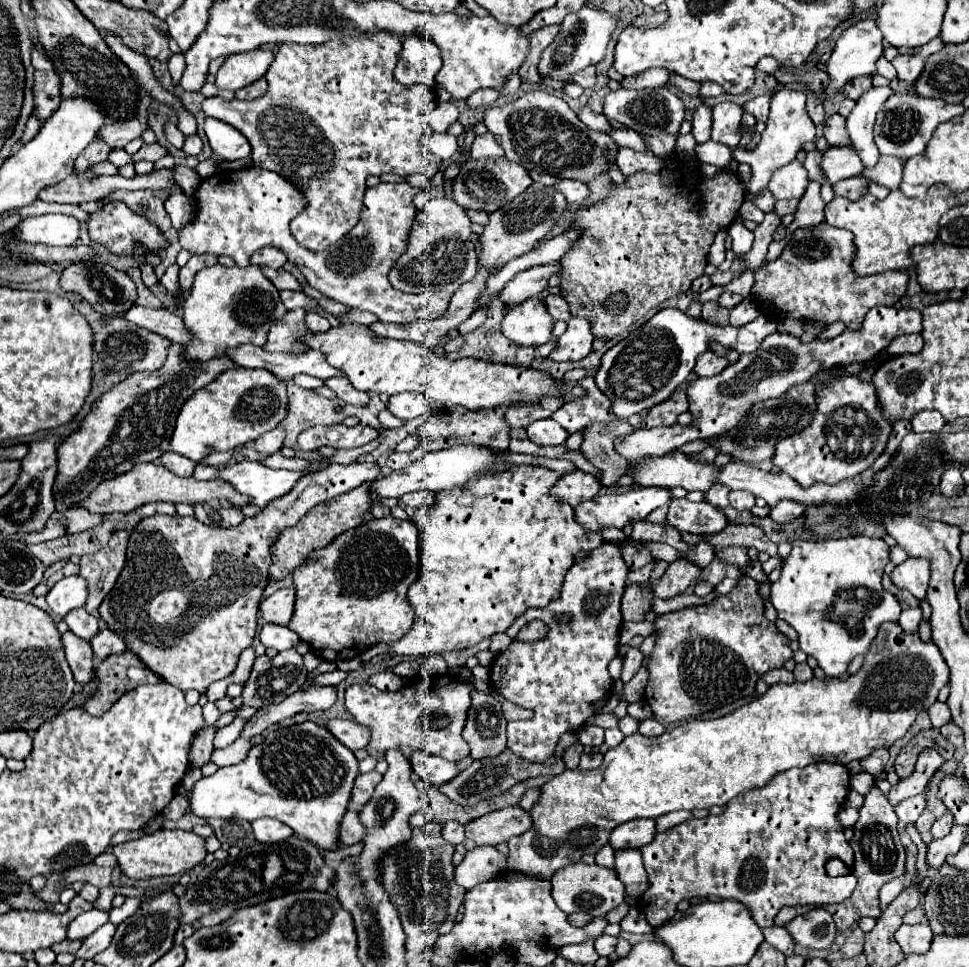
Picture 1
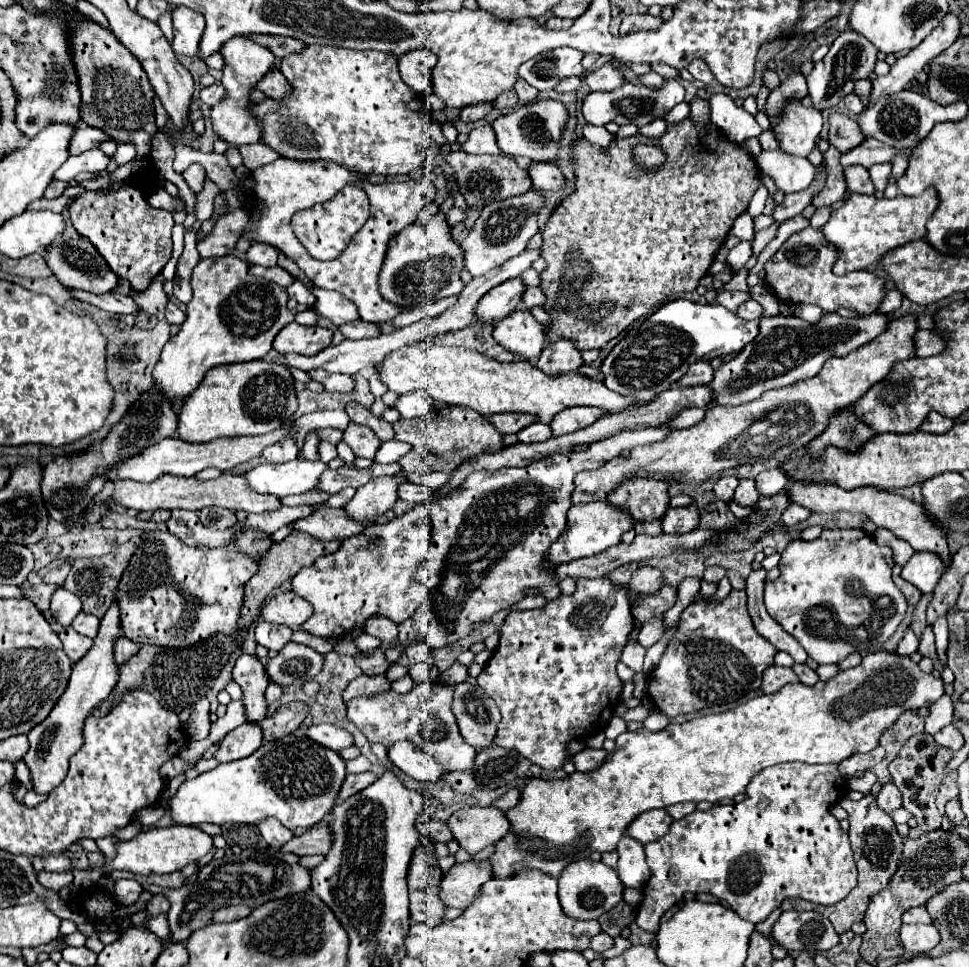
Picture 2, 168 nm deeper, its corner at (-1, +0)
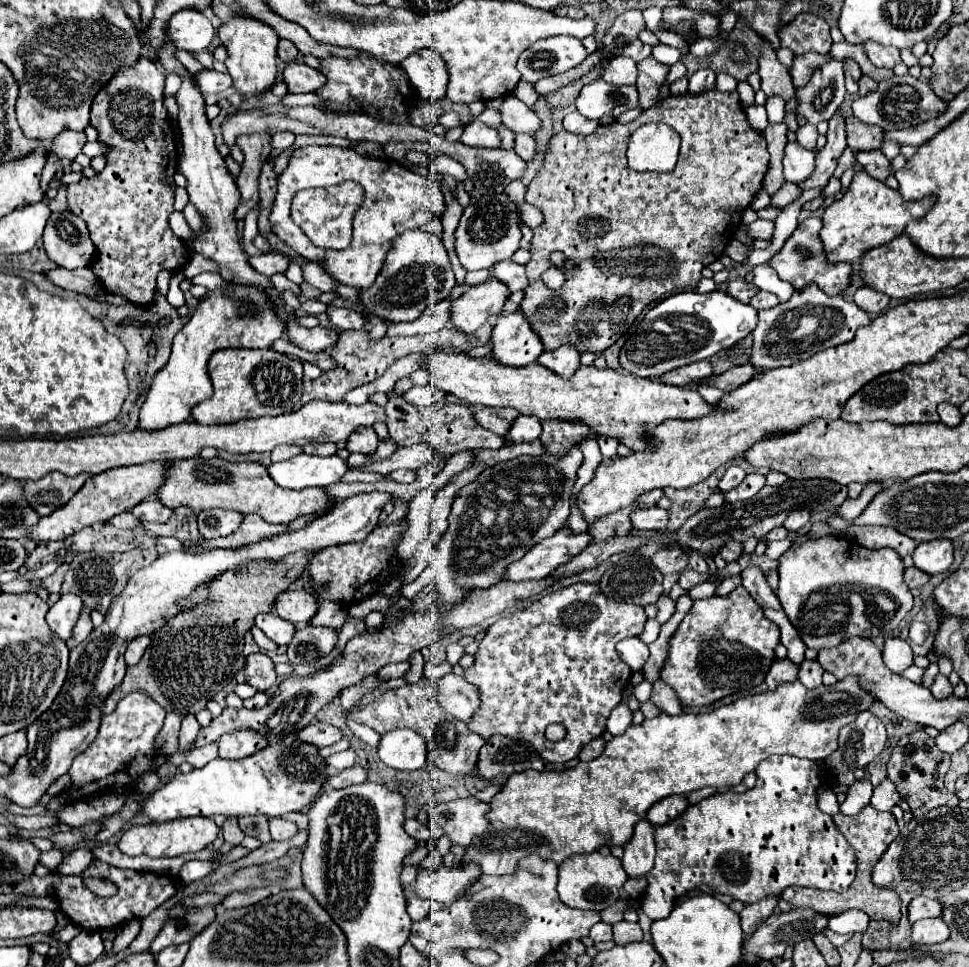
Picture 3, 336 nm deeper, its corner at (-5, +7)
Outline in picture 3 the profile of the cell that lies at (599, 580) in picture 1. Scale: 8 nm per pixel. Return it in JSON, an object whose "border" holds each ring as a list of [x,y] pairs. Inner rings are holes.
{"border":[[[588,582],[570,584],[542,596],[522,610],[502,616],[488,628],[484,640],[480,642],[474,666],[464,674],[468,682],[478,686],[482,698],[482,706],[468,728],[482,738],[502,734],[514,740],[526,740],[546,762],[566,764],[578,756],[582,746],[606,730],[606,718],[610,716],[610,710],[620,704],[632,674],[632,670],[618,658],[616,644],[624,638],[638,636],[644,624],[646,614],[642,606],[616,602],[604,596],[598,584]],[[550,724],[560,724],[566,728],[562,742],[550,742],[544,736],[546,726]]]}

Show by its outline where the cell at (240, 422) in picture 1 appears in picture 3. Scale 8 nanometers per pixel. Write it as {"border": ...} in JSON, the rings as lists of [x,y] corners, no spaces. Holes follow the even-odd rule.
{"border":[[[228,348],[212,354],[208,374],[214,384],[214,394],[192,408],[196,424],[230,424],[238,420],[256,420],[264,416],[282,416],[294,408],[302,396],[302,362],[280,354],[272,348],[246,350]]]}

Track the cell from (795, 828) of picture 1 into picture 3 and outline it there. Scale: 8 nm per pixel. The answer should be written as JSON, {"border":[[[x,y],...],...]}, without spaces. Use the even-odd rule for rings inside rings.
{"border":[[[770,756],[766,760],[762,760],[756,768],[756,786],[752,790],[746,790],[742,794],[738,792],[722,792],[722,794],[714,794],[698,804],[692,804],[688,806],[678,818],[674,818],[672,822],[668,822],[666,826],[658,826],[656,832],[654,832],[654,840],[656,840],[656,862],[654,862],[654,868],[650,870],[650,874],[646,876],[648,878],[648,888],[642,896],[642,912],[652,918],[652,920],[660,920],[660,918],[668,918],[668,914],[672,912],[672,900],[676,900],[678,896],[686,894],[688,890],[694,890],[696,886],[700,884],[706,884],[710,886],[712,890],[720,892],[720,894],[726,894],[734,900],[740,900],[744,904],[754,904],[754,902],[760,902],[768,896],[780,896],[784,892],[784,888],[788,886],[808,886],[808,888],[818,888],[818,890],[834,890],[834,892],[842,892],[846,890],[852,880],[856,878],[856,852],[854,848],[846,842],[846,838],[842,836],[842,832],[838,832],[838,828],[834,826],[834,820],[830,814],[822,812],[818,808],[818,790],[826,784],[826,768],[822,768],[818,762],[814,760],[806,760],[806,758],[796,758],[796,756]]]}

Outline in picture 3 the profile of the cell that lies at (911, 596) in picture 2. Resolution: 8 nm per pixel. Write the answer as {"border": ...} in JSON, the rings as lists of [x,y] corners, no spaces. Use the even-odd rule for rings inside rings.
{"border":[[[914,566],[904,570],[904,582],[908,584],[908,588],[922,588],[928,580],[930,580],[930,576],[926,576],[922,570],[918,570]]]}

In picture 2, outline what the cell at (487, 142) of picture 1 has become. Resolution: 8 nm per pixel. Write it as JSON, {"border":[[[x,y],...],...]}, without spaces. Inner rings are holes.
{"border":[[[484,125],[484,127],[476,127],[470,131],[468,135],[468,141],[464,145],[460,145],[462,151],[466,153],[476,153],[476,155],[482,155],[482,153],[490,153],[490,155],[498,155],[500,149],[496,145],[496,133],[490,125]]]}

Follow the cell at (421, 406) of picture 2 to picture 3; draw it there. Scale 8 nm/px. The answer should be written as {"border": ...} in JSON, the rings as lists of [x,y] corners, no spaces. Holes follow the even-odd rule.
{"border":[[[426,384],[426,386],[412,386],[406,394],[404,400],[412,406],[430,406],[436,404],[438,400],[442,400],[446,394],[442,390],[438,390],[434,384]]]}

